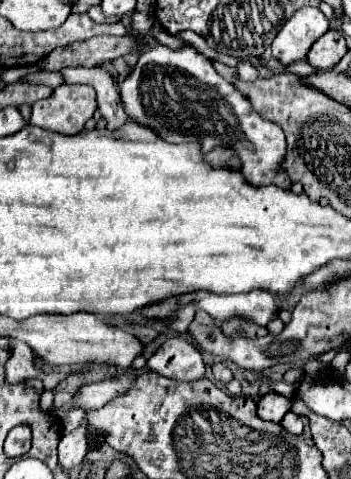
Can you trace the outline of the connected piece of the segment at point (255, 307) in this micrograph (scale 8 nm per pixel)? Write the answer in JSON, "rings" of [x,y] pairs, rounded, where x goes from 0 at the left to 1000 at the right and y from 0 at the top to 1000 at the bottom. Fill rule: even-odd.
{"rings":[[[575,610],[570,643],[593,647],[610,664],[644,668],[661,660],[707,660],[741,681],[758,681],[775,664],[792,660],[803,647],[803,635],[758,610],[707,610],[707,614],[650,614],[650,618],[604,618]],[[604,622],[627,622],[627,635],[604,635]]]}

